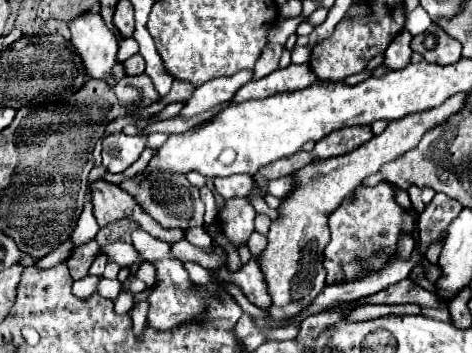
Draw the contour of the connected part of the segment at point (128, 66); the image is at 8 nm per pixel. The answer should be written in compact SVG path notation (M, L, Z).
M137 53L125 61L125 73L127 75L141 75L145 71L145 59Z

